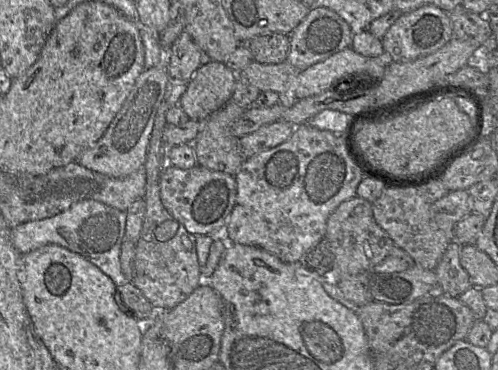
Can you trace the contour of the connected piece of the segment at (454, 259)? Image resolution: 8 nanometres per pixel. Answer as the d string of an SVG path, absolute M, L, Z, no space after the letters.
M452 241L434 270L439 291L455 298L473 286L469 274L460 264L461 246L457 241Z

